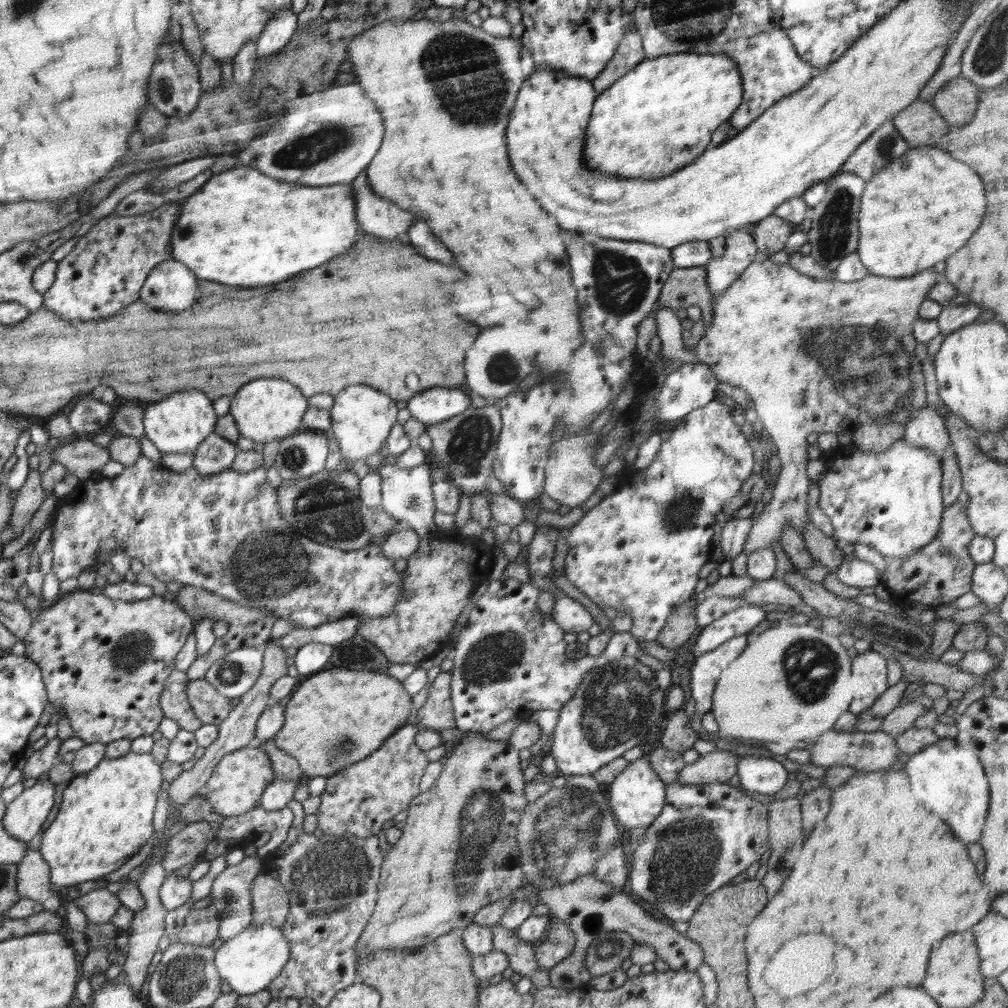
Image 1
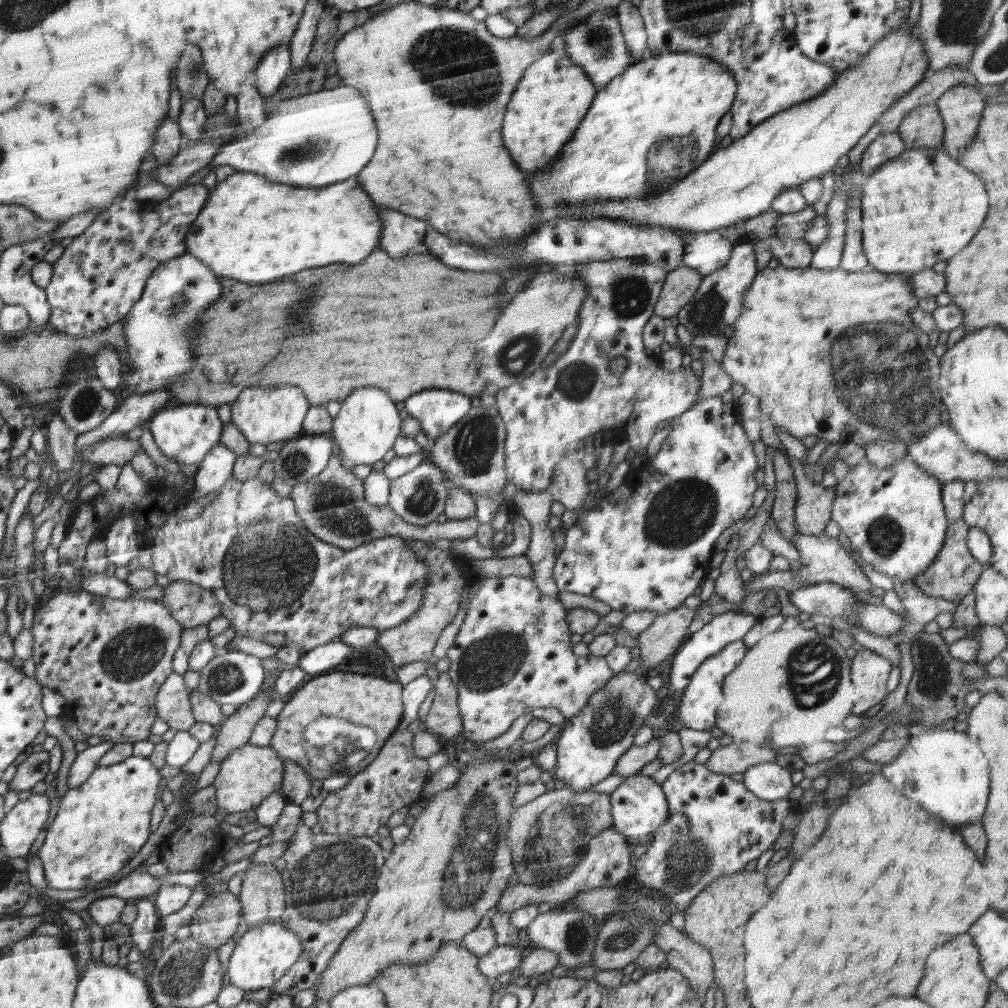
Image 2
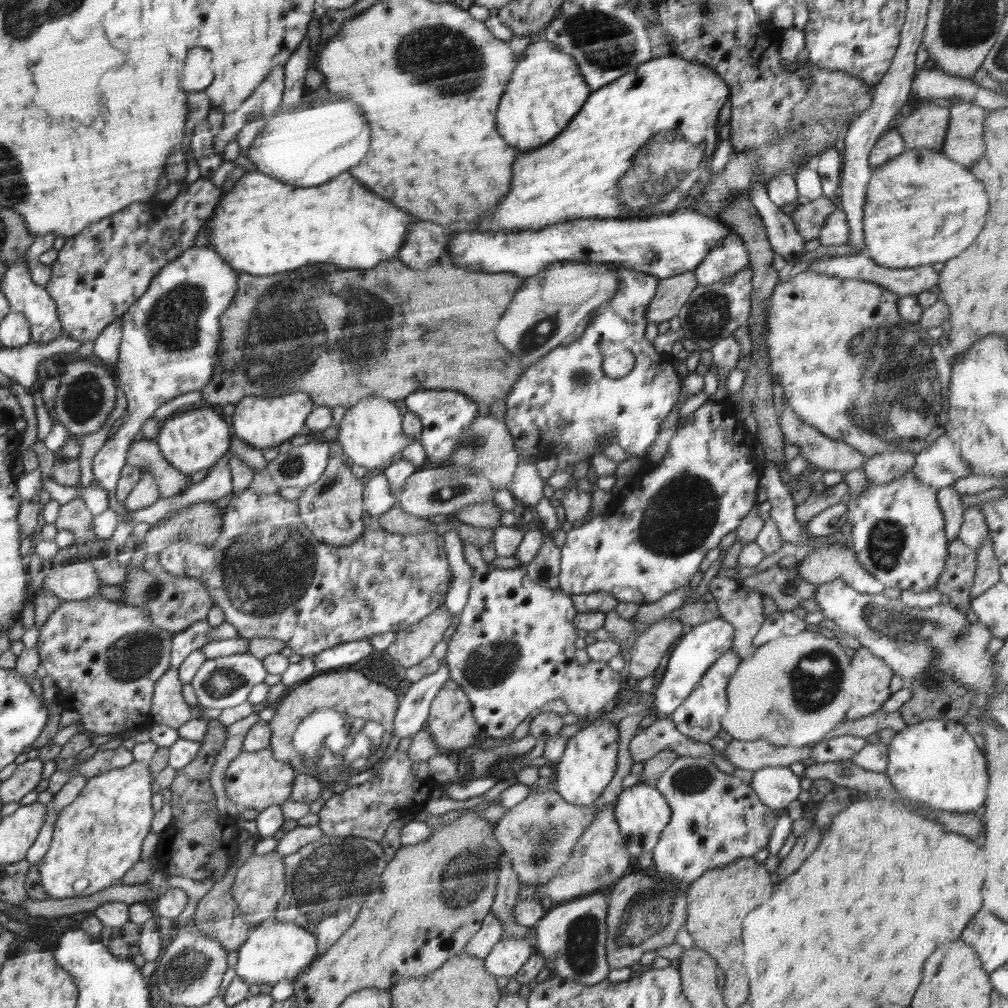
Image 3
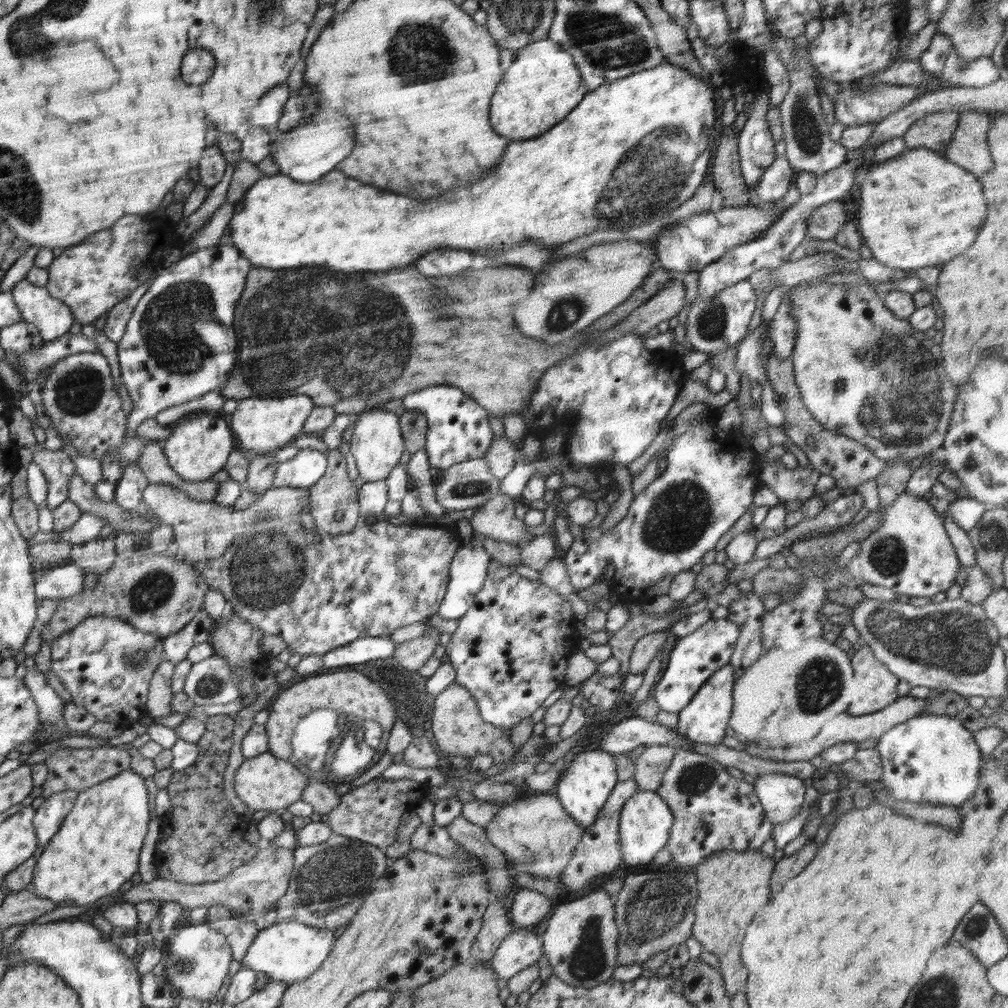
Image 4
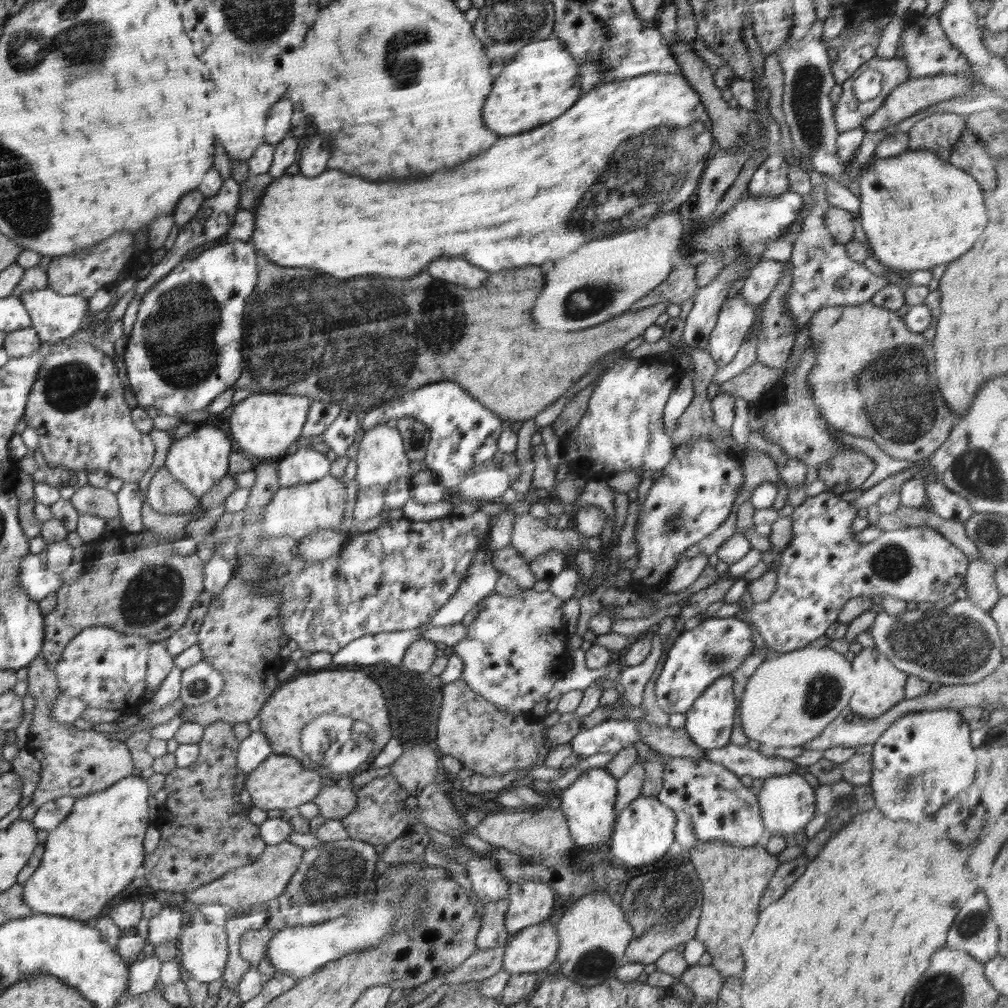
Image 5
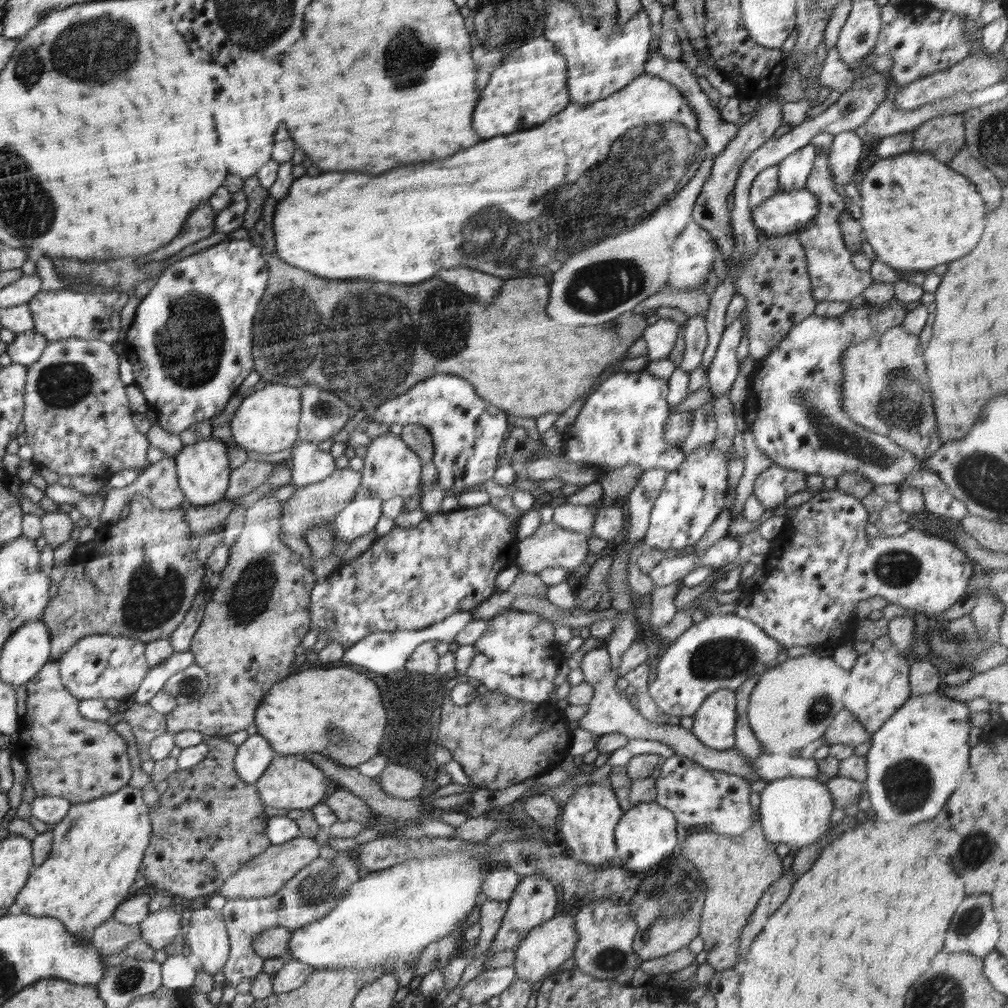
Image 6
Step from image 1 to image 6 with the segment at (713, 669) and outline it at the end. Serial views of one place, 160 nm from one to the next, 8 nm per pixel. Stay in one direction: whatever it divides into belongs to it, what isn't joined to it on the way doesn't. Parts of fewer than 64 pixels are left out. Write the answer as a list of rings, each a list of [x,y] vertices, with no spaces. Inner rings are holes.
[[[720,689],[704,699],[694,716],[691,731],[708,748],[732,749],[735,746],[736,699],[735,692]]]

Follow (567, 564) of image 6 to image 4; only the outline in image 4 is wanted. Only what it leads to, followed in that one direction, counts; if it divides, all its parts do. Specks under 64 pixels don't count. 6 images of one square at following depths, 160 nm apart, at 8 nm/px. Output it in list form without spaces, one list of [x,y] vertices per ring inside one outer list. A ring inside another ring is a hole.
[[[501,493],[478,507],[469,521],[478,535],[484,534],[499,541],[516,543],[520,548],[534,538],[524,520],[516,519],[512,498]]]

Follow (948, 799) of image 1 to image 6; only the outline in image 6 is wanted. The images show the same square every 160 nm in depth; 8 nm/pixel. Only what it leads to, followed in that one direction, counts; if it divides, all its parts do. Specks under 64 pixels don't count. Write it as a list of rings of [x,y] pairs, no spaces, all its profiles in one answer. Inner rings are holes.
[[[939,690],[931,692],[930,694],[923,694],[922,696],[911,696],[891,718],[874,733],[870,738],[869,751],[865,754],[867,758],[867,779],[864,783],[867,790],[867,796],[872,803],[870,810],[876,812],[878,818],[884,818],[886,822],[904,822],[908,828],[917,825],[918,823],[930,822],[935,816],[944,808],[952,793],[964,781],[964,776],[969,770],[969,754],[970,746],[968,745],[968,734],[972,724],[969,722],[970,712],[969,708],[964,702],[941,696]]]

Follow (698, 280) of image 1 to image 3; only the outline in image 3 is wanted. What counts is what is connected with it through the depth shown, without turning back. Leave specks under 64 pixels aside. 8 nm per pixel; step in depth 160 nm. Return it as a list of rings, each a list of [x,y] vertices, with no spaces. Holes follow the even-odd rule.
[[[694,271],[659,279],[655,295],[645,312],[647,322],[658,324],[674,318],[685,306],[685,302],[697,285]]]

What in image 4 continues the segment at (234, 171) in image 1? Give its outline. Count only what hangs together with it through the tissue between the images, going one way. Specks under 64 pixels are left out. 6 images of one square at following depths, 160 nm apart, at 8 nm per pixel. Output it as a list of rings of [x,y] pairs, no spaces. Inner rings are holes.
[[[665,61],[651,69],[641,70],[630,76],[604,84],[594,91],[588,91],[584,96],[584,100],[580,102],[580,106],[576,106],[576,110],[572,110],[572,114],[568,114],[568,118],[564,118],[560,124],[556,124],[548,134],[542,134],[542,136],[538,136],[534,140],[510,142],[508,148],[506,148],[506,152],[504,152],[504,156],[502,156],[502,160],[498,162],[496,170],[492,170],[492,174],[488,174],[486,178],[482,178],[480,182],[476,182],[470,188],[464,186],[464,188],[458,188],[454,192],[448,192],[448,194],[444,194],[440,198],[434,198],[434,200],[422,202],[422,204],[418,200],[412,200],[412,198],[406,198],[406,196],[398,196],[398,194],[376,190],[374,186],[364,186],[362,182],[346,178],[338,170],[326,174],[324,178],[320,178],[320,182],[314,182],[314,184],[300,184],[300,182],[294,182],[289,176],[282,174],[264,176],[248,188],[242,198],[242,204],[238,201],[235,202],[233,217],[229,223],[231,236],[228,243],[235,246],[244,258],[250,259],[252,267],[272,268],[276,270],[276,268],[292,268],[292,266],[304,266],[304,264],[330,264],[330,268],[340,270],[340,272],[342,270],[344,272],[358,272],[358,270],[392,270],[392,268],[402,268],[402,266],[414,262],[416,258],[420,258],[422,254],[436,250],[436,248],[454,248],[472,252],[472,254],[490,256],[512,250],[523,242],[533,242],[552,250],[552,248],[566,244],[566,242],[570,242],[574,238],[587,236],[598,230],[606,230],[606,228],[610,228],[610,222],[612,222],[612,226],[618,228],[618,226],[632,226],[632,222],[652,222],[655,219],[664,218],[665,216],[662,216],[664,208],[670,208],[670,202],[680,196],[682,187],[686,184],[688,176],[692,174],[693,162],[696,162],[696,159],[704,151],[710,149],[712,140],[718,133],[719,112],[717,109],[719,106],[717,105],[717,100],[719,99],[720,88],[714,87],[712,82],[704,79],[692,74],[684,67]]]

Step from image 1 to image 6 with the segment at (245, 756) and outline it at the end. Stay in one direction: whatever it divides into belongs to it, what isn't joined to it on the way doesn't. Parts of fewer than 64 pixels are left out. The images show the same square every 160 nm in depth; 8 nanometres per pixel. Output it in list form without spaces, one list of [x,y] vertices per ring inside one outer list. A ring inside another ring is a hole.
[[[300,754],[276,756],[254,785],[258,788],[258,796],[262,798],[264,806],[290,811],[310,809],[315,804],[322,803],[337,786],[312,761]]]

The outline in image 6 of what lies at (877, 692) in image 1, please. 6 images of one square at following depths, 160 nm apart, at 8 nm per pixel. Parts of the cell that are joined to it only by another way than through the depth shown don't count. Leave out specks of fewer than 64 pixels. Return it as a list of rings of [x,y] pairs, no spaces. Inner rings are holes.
[[[894,645],[885,651],[871,648],[865,654],[858,655],[853,668],[849,670],[850,684],[848,684],[843,696],[843,709],[848,711],[853,718],[858,719],[869,734],[874,734],[911,697],[910,667],[910,661],[900,655],[900,650]]]

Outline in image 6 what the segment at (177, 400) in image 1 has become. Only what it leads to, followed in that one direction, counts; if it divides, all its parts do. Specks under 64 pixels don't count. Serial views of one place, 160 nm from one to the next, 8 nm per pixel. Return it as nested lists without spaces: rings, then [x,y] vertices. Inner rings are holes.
[[[213,437],[192,444],[192,446],[184,446],[182,452],[174,459],[178,484],[184,494],[186,504],[210,506],[224,500],[230,478],[229,457],[226,456],[226,446],[222,444],[222,441]]]

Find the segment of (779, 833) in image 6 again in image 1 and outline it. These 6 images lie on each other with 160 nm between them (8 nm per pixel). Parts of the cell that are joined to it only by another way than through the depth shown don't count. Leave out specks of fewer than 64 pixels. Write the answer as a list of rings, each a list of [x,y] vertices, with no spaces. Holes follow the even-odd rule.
[[[742,757],[736,768],[740,784],[750,792],[772,795],[788,785],[788,771],[772,758]]]

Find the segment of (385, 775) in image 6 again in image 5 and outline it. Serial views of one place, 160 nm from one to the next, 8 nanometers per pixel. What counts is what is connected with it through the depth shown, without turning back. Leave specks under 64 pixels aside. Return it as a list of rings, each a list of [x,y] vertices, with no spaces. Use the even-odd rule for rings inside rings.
[[[426,744],[405,750],[390,767],[392,775],[409,792],[405,806],[409,810],[418,807],[417,794],[430,783],[438,772],[438,756]]]

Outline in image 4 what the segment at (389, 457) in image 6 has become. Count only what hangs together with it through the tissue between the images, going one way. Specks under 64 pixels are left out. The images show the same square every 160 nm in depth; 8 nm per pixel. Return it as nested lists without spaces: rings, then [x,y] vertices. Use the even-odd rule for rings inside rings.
[[[372,408],[358,414],[354,418],[353,425],[354,434],[352,434],[352,440],[350,440],[350,453],[356,459],[360,478],[364,479],[366,483],[385,480],[388,478],[390,470],[400,462],[405,450],[399,417],[395,411]]]

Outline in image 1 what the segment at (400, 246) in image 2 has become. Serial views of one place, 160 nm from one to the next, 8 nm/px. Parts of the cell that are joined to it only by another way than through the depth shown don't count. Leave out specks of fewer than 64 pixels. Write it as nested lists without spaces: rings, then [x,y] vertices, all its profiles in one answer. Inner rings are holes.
[[[365,170],[360,172],[352,182],[352,192],[356,203],[356,220],[362,233],[376,235],[377,239],[393,241],[404,238],[414,216],[404,212],[394,202],[384,200],[372,192]]]

